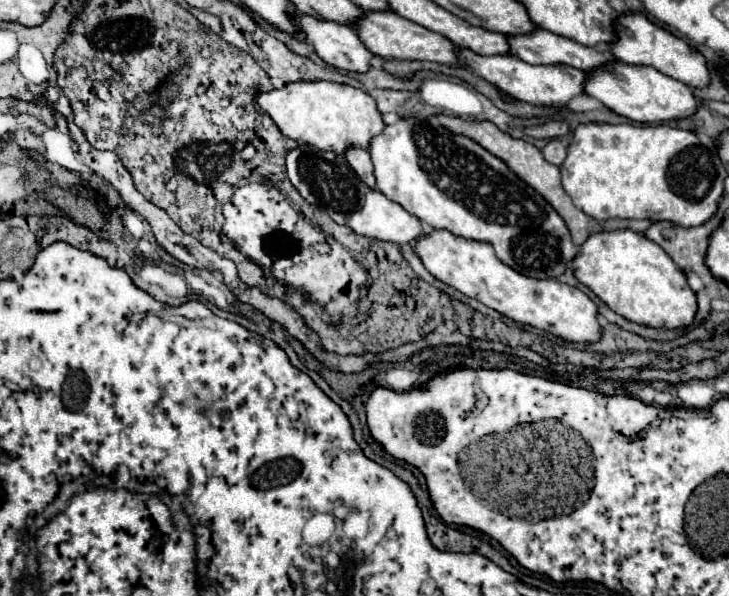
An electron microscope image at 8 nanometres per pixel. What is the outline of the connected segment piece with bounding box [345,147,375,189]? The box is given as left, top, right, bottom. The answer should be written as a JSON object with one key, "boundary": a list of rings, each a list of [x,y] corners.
{"boundary":[[[347,147],[345,149],[345,159],[355,169],[355,173],[361,177],[361,181],[365,181],[373,189],[375,177],[371,175],[371,157],[369,157],[369,151],[361,149],[361,147]]]}

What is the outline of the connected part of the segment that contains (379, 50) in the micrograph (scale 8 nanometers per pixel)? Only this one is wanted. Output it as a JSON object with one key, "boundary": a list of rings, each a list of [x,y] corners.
{"boundary":[[[363,11],[351,27],[357,31],[361,43],[379,57],[421,59],[421,61],[435,61],[435,63],[445,63],[445,65],[459,65],[459,61],[455,57],[455,45],[447,37],[433,33],[433,31],[421,27],[419,23],[413,23],[393,11]]]}

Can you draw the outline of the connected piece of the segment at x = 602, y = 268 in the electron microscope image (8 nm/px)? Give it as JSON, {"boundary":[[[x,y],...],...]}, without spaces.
{"boundary":[[[631,229],[601,231],[587,237],[581,251],[567,263],[575,279],[587,285],[617,315],[649,327],[685,327],[693,323],[697,301],[685,273],[651,239]]]}

